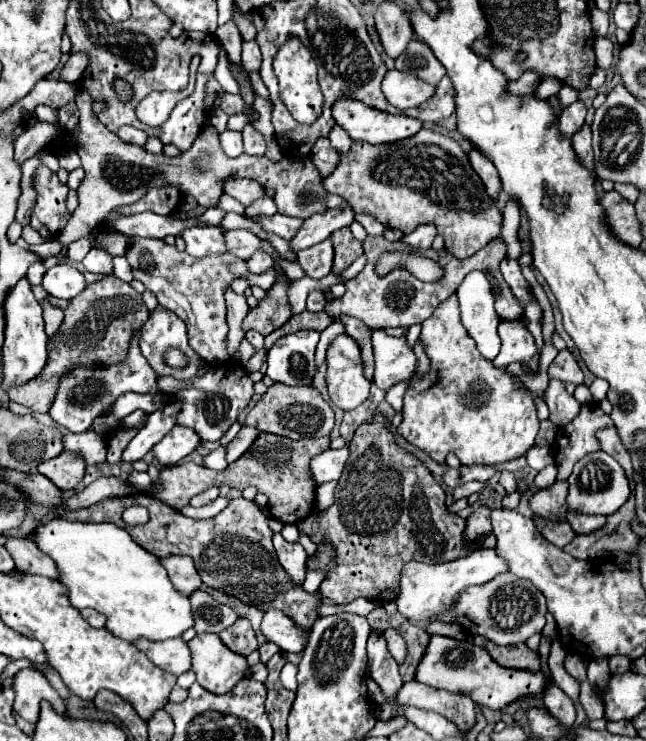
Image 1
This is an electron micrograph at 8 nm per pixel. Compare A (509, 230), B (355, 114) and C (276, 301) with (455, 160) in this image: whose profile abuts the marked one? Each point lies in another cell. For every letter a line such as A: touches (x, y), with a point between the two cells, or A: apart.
A: touches (501, 225)
B: touches (389, 142)
C: apart

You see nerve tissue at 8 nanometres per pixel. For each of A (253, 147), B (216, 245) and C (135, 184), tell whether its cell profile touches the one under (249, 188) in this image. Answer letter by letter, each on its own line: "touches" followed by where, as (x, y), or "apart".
A: apart
B: apart
C: touches (243, 177)

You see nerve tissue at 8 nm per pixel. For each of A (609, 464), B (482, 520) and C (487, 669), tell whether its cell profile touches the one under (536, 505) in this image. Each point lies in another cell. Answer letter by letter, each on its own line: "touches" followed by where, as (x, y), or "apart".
A: touches (565, 497)
B: apart
C: apart

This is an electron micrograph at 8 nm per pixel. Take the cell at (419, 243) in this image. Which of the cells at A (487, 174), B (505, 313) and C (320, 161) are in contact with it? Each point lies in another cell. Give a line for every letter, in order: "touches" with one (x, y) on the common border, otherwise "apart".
A: apart
B: touches (407, 245)
C: apart

